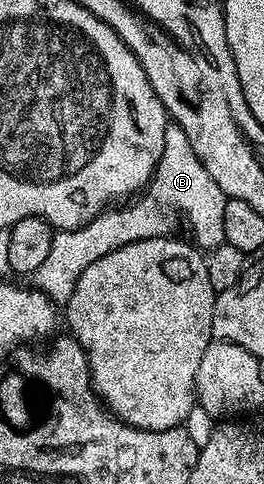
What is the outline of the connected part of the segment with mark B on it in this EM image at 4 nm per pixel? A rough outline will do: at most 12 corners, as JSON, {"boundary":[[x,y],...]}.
{"boundary":[[169,122],[145,191],[57,230],[33,286],[66,304],[80,273],[179,211],[201,248],[225,242],[229,196]]}

